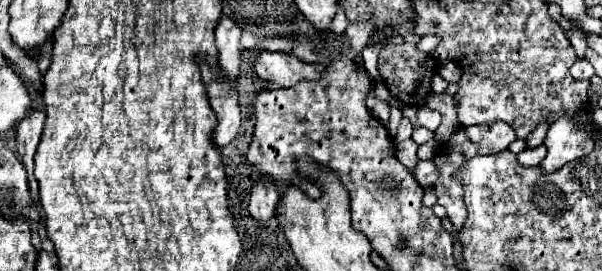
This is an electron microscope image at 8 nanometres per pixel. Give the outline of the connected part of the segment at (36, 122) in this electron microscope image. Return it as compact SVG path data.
M34 110L30 116L26 116L18 124L18 130L16 130L16 150L18 150L22 164L28 170L28 184L30 184L32 194L36 194L36 190L38 190L38 182L32 176L32 170L34 170L34 154L36 154L36 146L40 142L44 120L46 120L46 114L42 110Z

